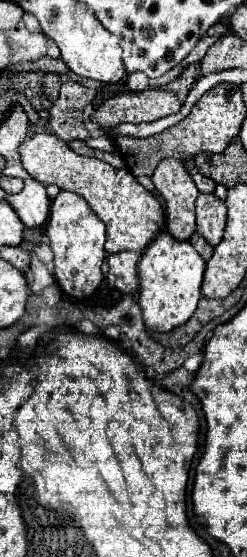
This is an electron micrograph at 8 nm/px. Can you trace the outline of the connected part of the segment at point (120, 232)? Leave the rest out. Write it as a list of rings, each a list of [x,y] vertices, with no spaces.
[[[35,132],[23,140],[21,162],[23,168],[41,184],[55,184],[59,190],[75,192],[87,200],[91,210],[107,226],[105,250],[109,254],[121,250],[143,252],[165,224],[165,210],[161,202],[149,190],[145,190],[129,170],[117,170],[97,158],[79,156],[63,140],[49,132]]]

